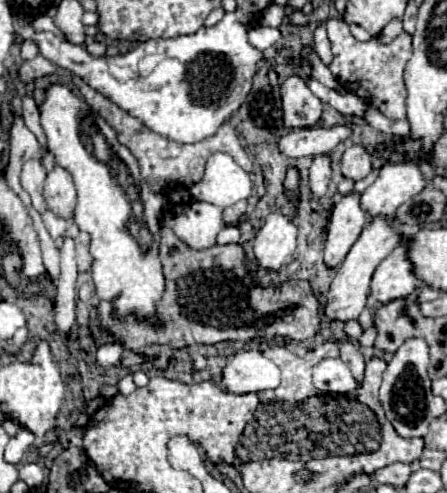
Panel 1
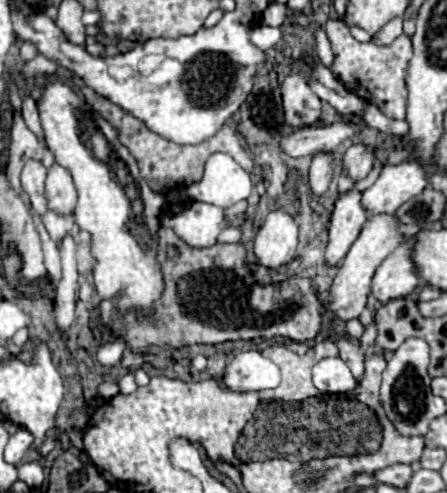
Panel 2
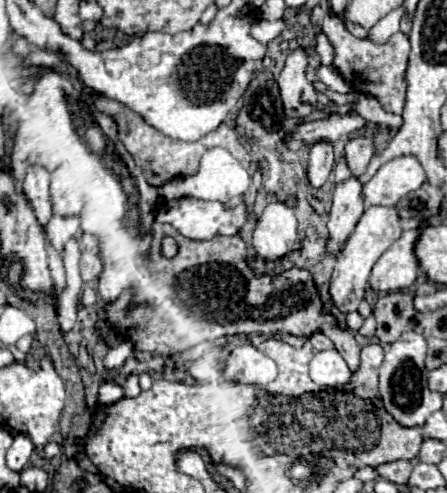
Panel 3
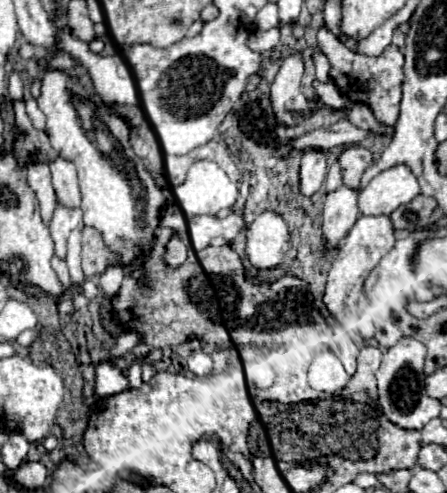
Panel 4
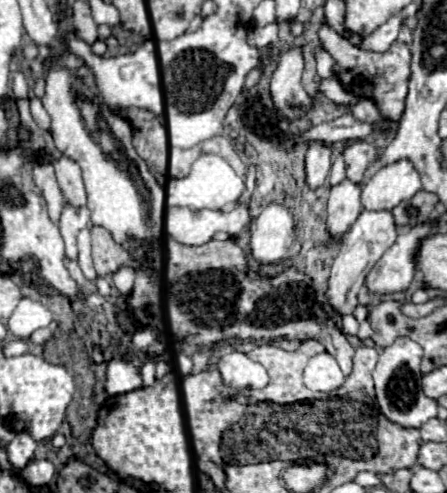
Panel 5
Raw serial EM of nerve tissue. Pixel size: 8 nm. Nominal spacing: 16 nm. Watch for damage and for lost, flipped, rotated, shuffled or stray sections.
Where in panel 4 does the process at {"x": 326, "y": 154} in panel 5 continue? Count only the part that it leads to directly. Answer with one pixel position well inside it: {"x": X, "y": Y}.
{"x": 313, "y": 165}

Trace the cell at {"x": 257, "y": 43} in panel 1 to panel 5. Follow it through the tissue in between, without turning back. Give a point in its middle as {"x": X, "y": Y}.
{"x": 260, "y": 38}

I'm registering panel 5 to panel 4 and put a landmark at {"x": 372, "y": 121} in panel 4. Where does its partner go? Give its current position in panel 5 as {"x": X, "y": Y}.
{"x": 376, "y": 117}

